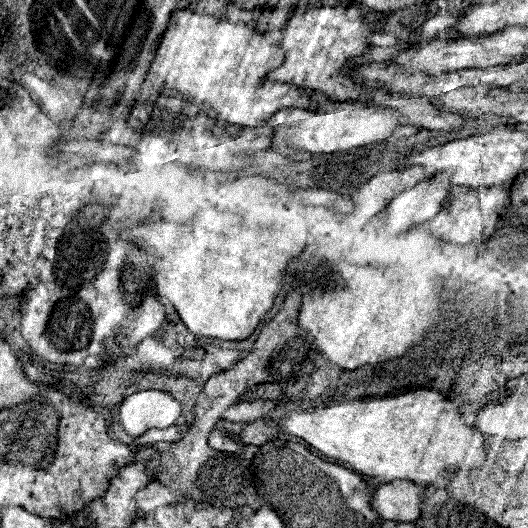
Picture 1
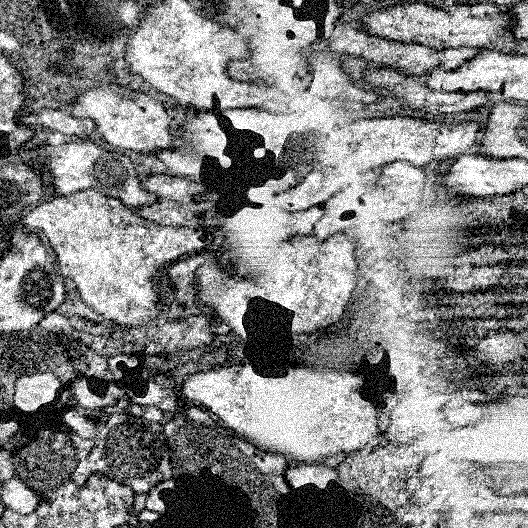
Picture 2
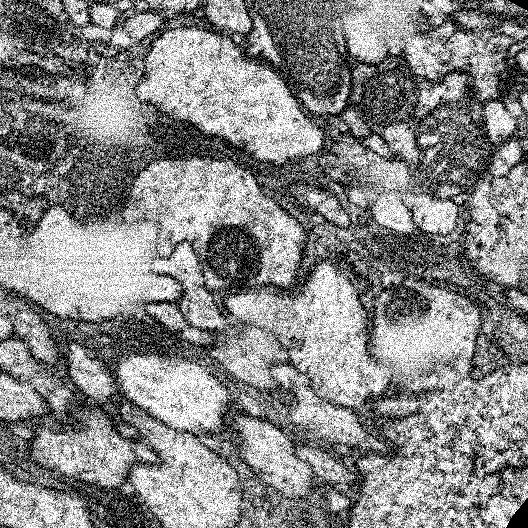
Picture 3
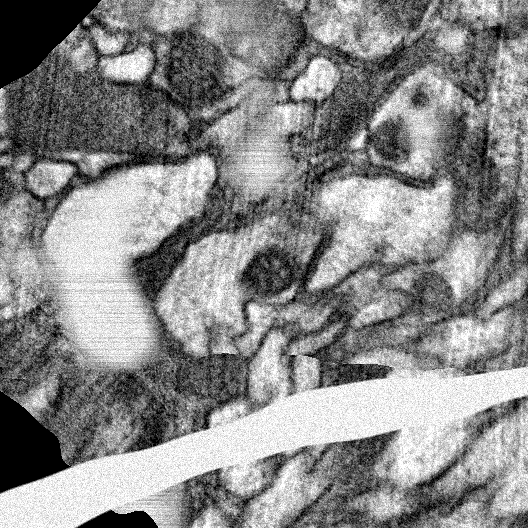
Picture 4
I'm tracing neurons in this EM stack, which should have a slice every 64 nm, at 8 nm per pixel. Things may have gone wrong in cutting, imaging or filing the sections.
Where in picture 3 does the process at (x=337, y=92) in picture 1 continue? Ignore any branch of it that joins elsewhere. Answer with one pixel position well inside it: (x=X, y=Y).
(x=94, y=453)

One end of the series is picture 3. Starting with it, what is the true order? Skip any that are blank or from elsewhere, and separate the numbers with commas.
3, 4, 2, 1

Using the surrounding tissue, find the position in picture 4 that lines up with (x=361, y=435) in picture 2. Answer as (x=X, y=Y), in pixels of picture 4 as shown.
(x=50, y=240)

